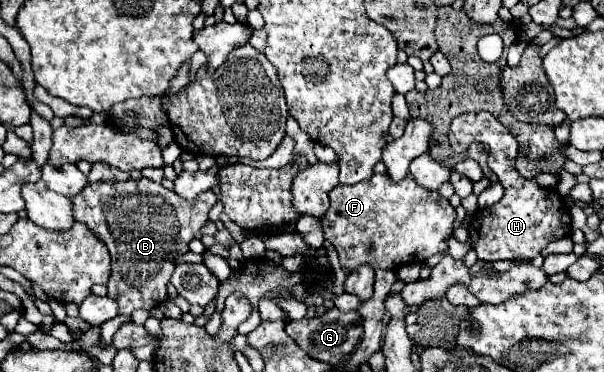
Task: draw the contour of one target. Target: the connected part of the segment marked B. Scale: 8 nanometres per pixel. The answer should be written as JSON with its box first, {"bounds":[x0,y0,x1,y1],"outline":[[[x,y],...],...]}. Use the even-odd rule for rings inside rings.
{"bounds":[73,179,217,317],"outline":[[[141,179],[141,181],[125,181],[125,183],[95,183],[87,185],[79,197],[73,197],[75,205],[75,221],[85,223],[107,247],[111,253],[111,277],[107,281],[109,297],[119,303],[119,313],[131,317],[133,309],[151,309],[165,301],[167,297],[167,283],[173,273],[175,259],[183,253],[189,253],[189,241],[195,233],[209,221],[209,211],[215,207],[217,195],[213,191],[201,193],[199,199],[187,201],[179,197],[175,191],[165,189],[159,183]]]}

